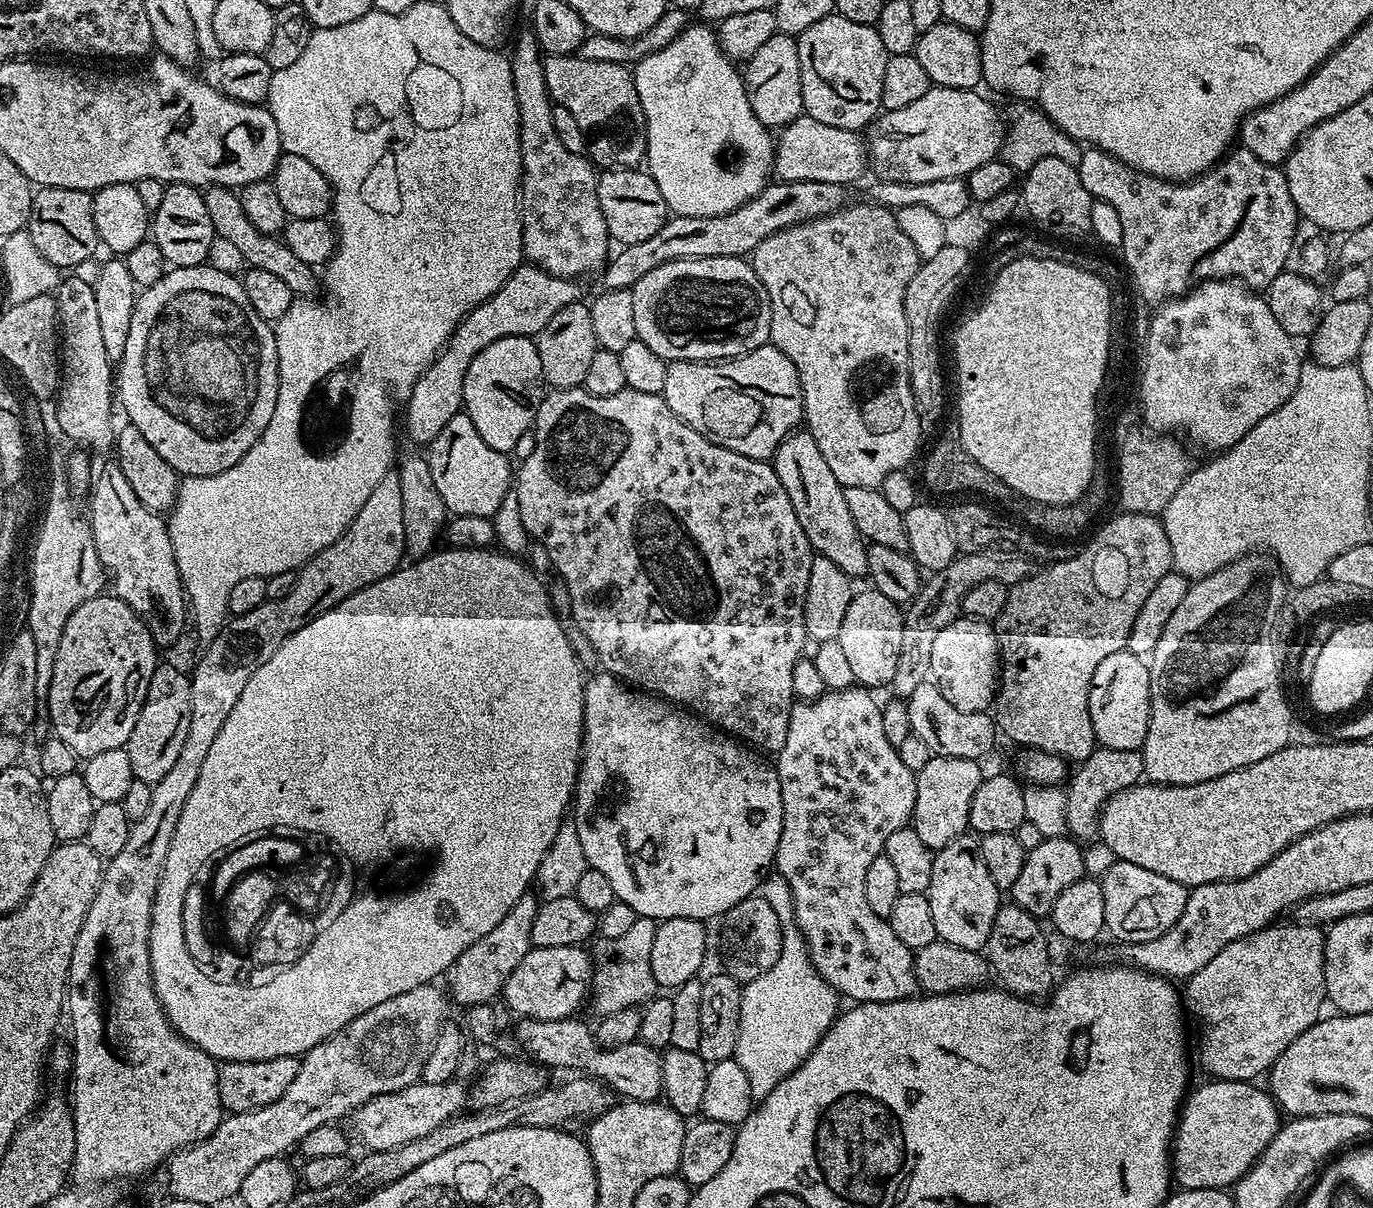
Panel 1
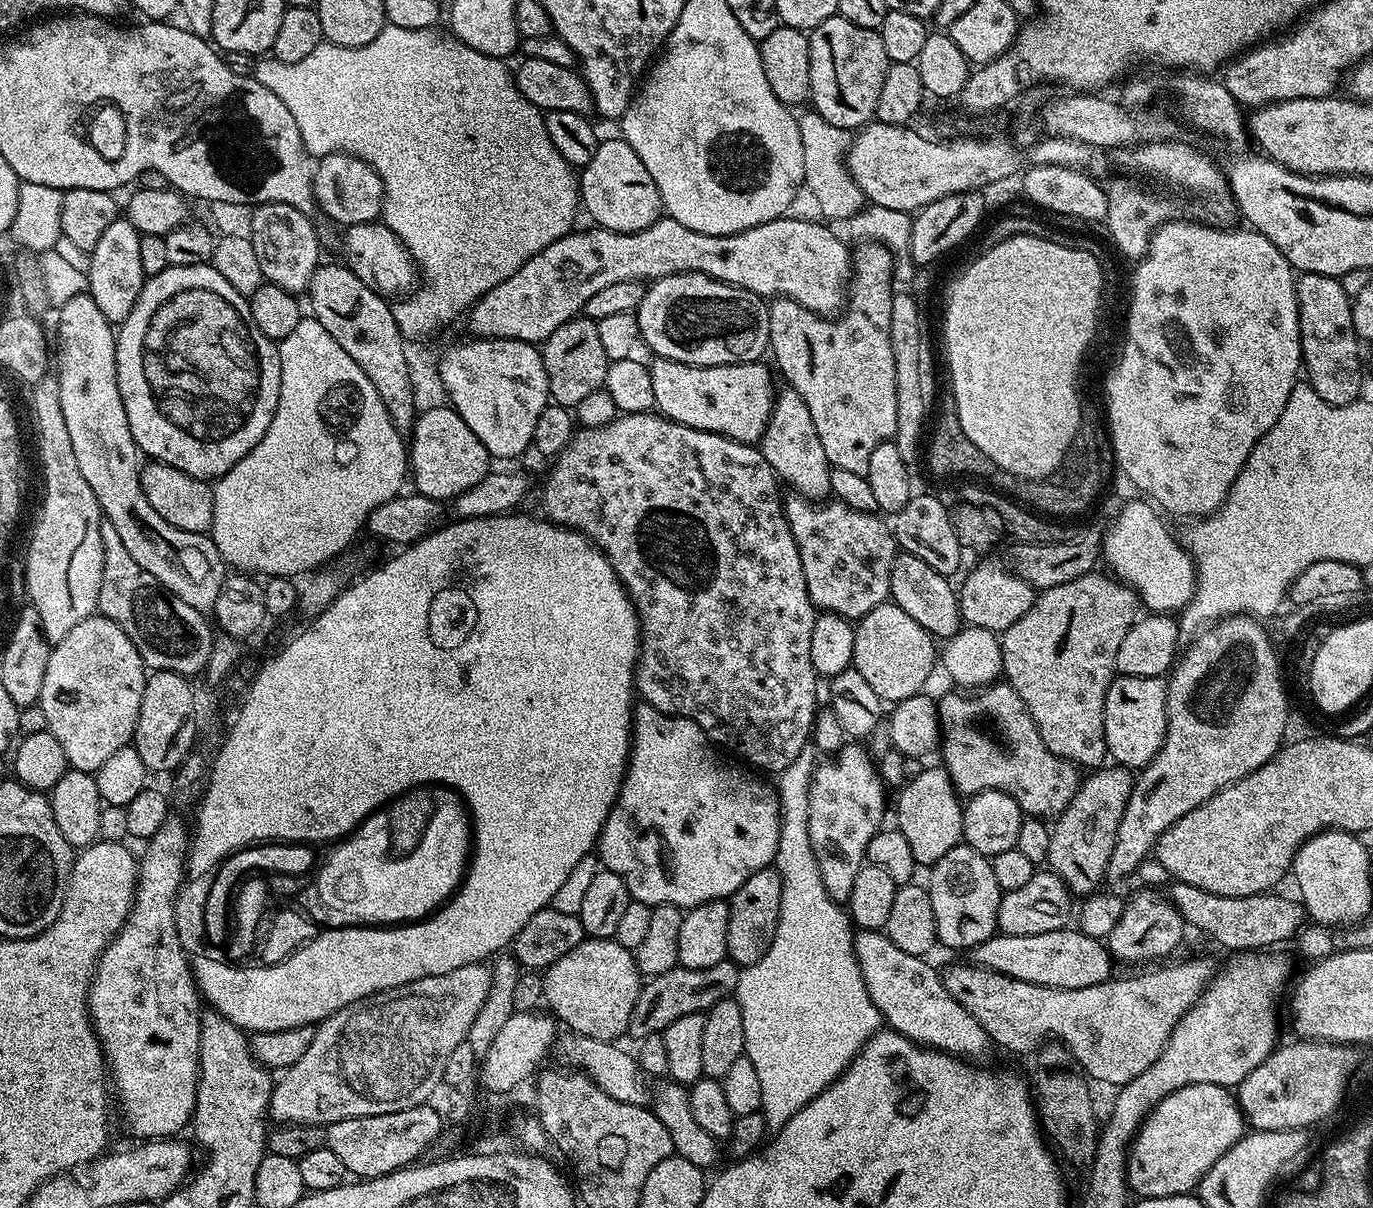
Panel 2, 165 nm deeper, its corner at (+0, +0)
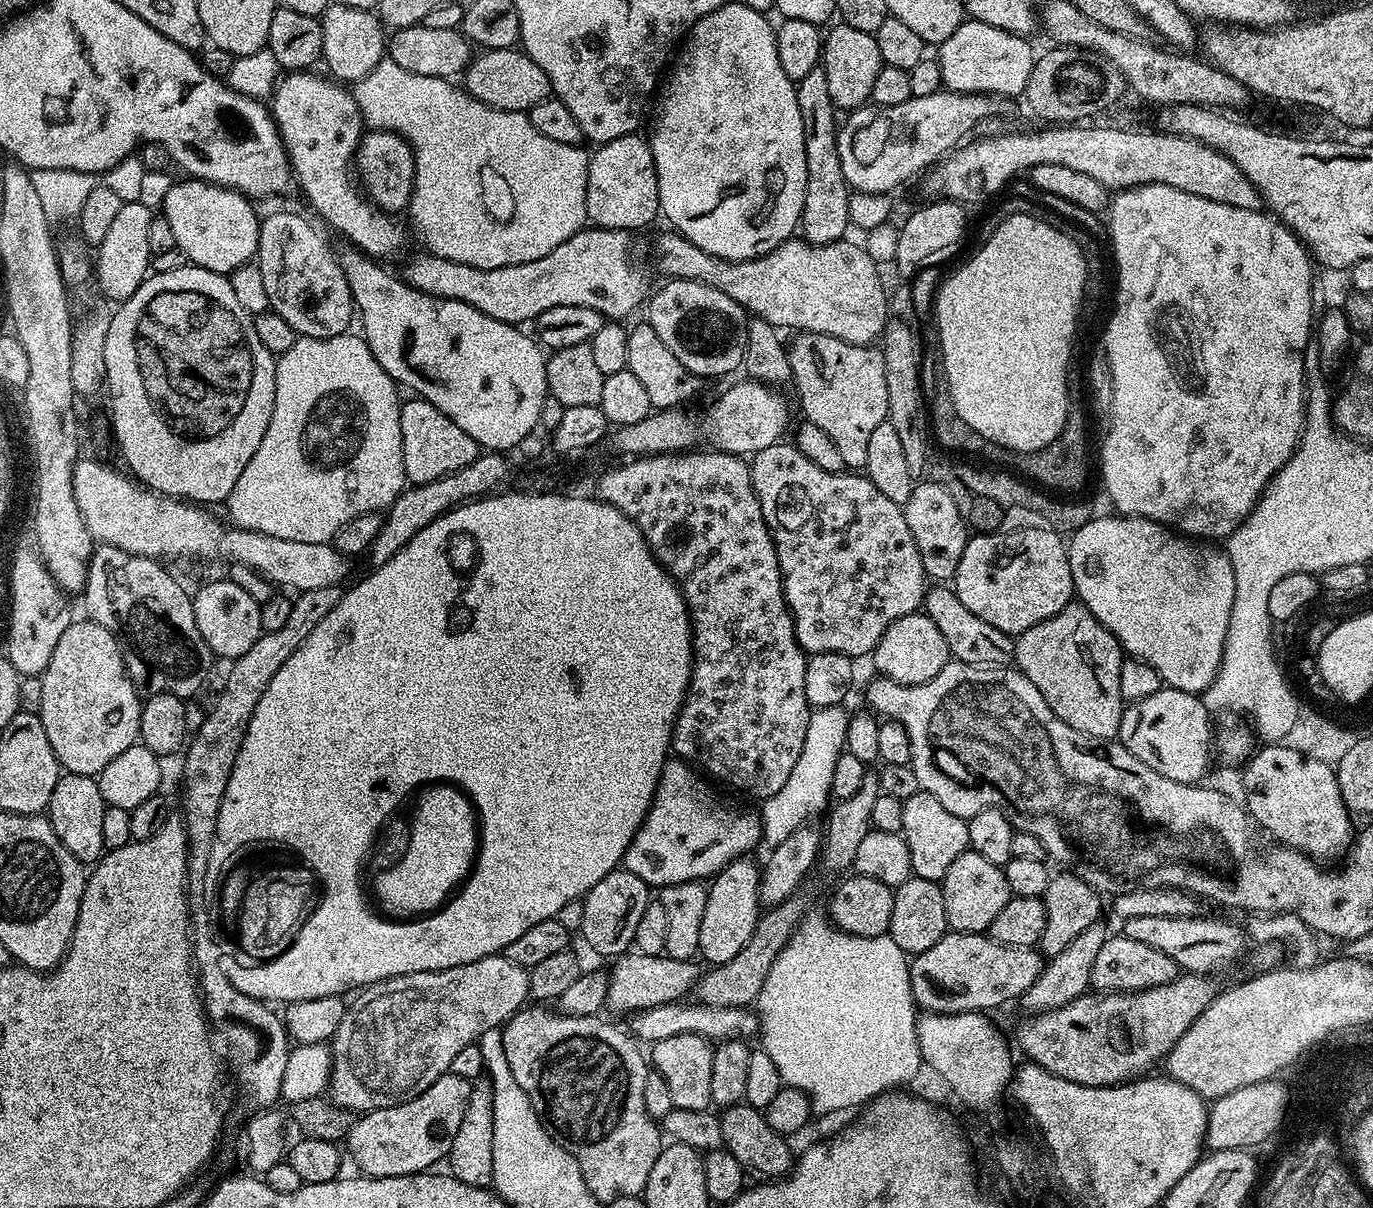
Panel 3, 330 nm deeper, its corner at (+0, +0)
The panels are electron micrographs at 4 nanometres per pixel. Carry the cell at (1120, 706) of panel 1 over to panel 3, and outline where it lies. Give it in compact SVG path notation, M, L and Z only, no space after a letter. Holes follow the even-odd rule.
M1162 686L1158 694L1133 700L1125 707L1118 739L1150 770L1158 770L1174 782L1196 784L1203 781L1200 779L1208 768L1208 759L1214 756L1214 727L1208 719L1208 708L1197 693Z

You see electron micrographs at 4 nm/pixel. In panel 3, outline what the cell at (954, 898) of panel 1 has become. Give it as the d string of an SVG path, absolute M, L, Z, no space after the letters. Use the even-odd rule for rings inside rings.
M971 850L963 852L954 858L954 862L950 862L942 887L948 927L953 932L987 933L990 922L994 922L994 917L1001 912L1002 906L1006 906L1006 902L1013 897L1003 867Z

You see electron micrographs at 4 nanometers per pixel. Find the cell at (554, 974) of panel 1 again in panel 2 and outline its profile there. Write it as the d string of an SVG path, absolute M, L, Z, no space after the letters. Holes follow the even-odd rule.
M615 938L584 939L570 954L562 954L543 973L543 1003L565 1029L595 1040L619 1041L628 1031L635 1002L642 987L640 968L633 949L622 946Z

